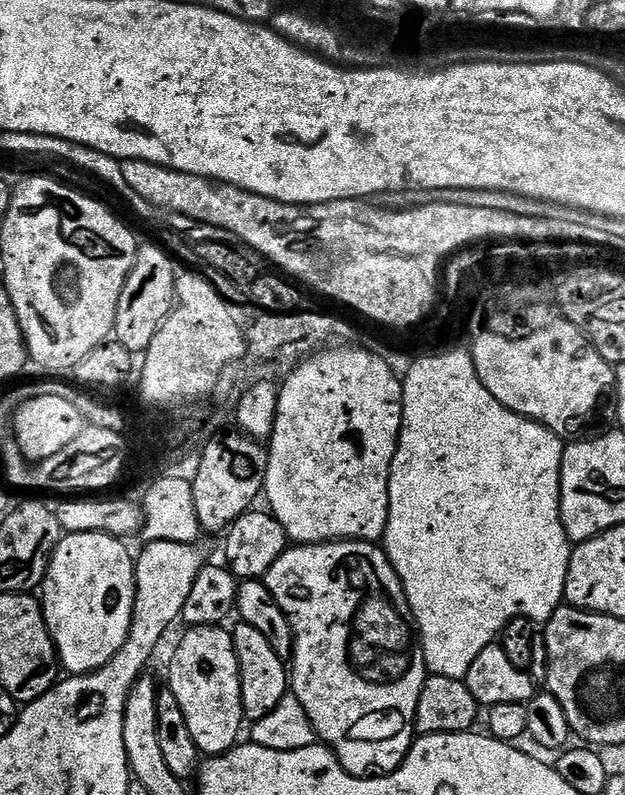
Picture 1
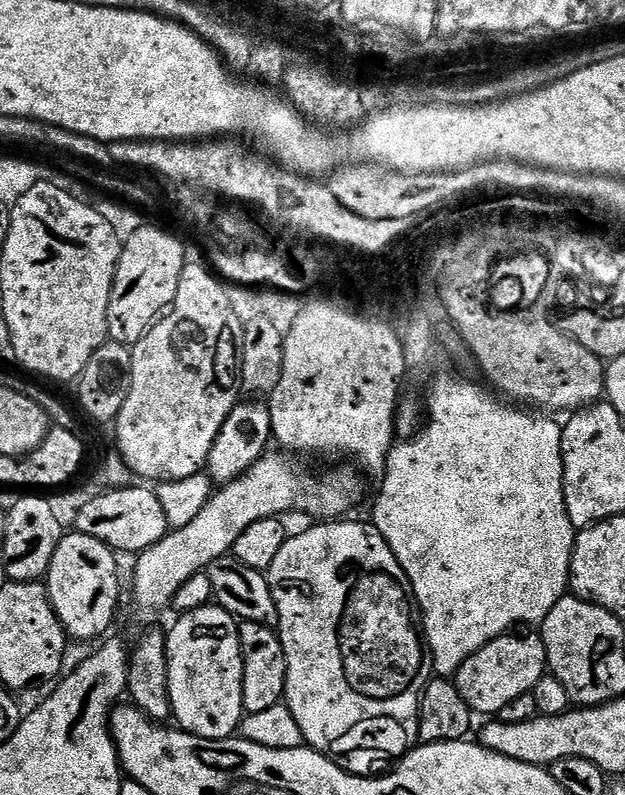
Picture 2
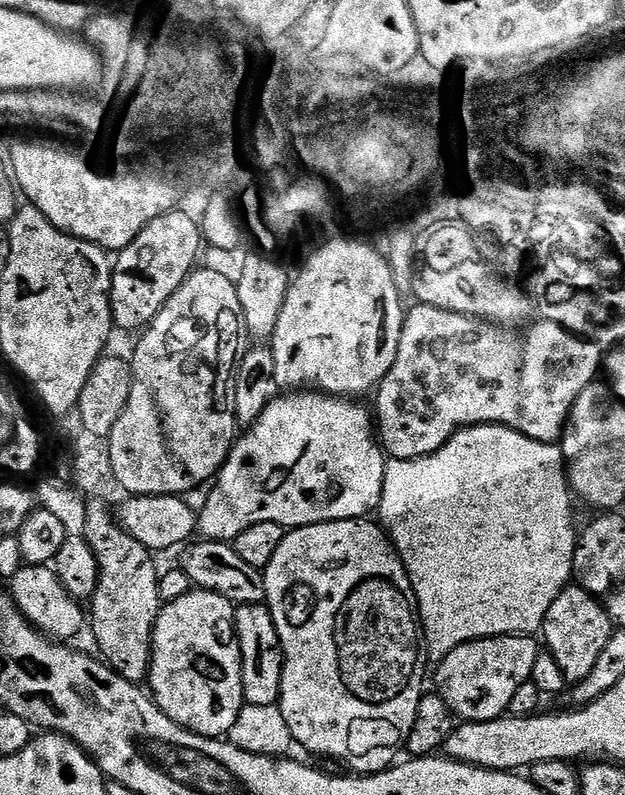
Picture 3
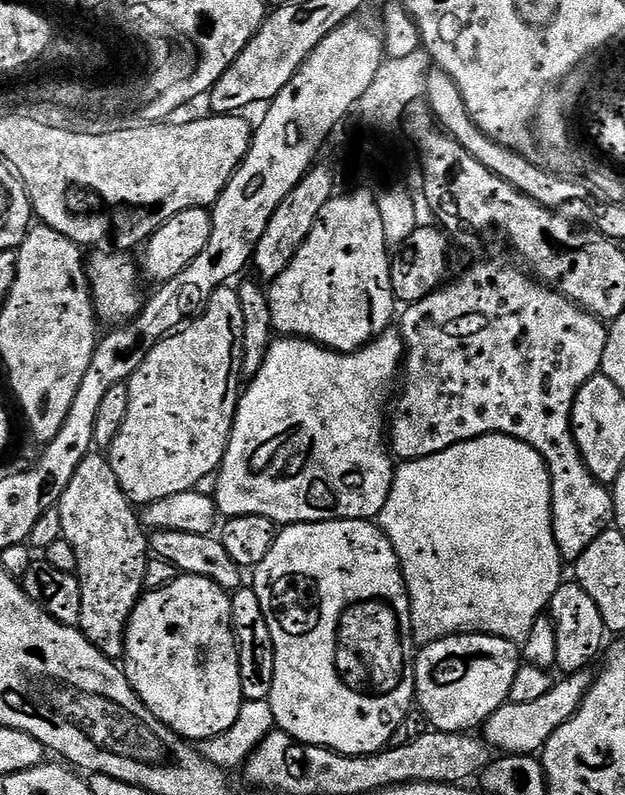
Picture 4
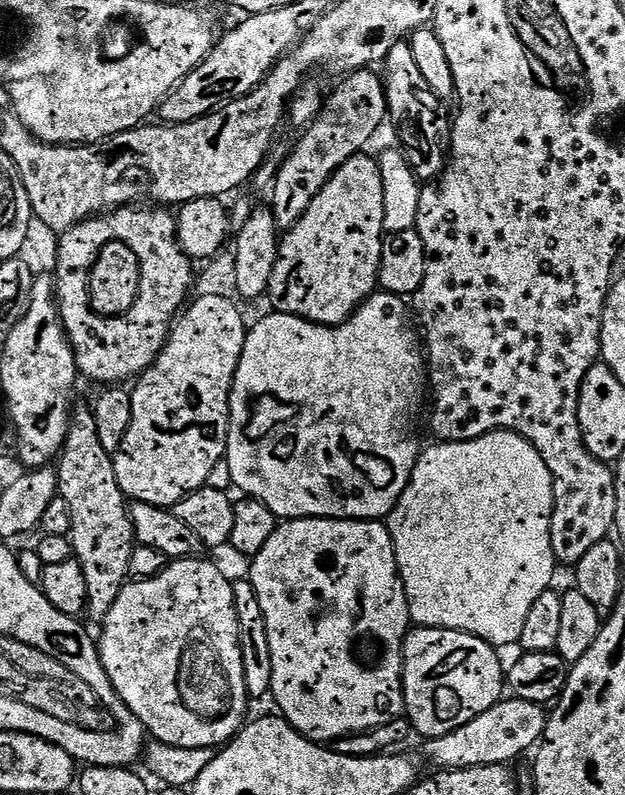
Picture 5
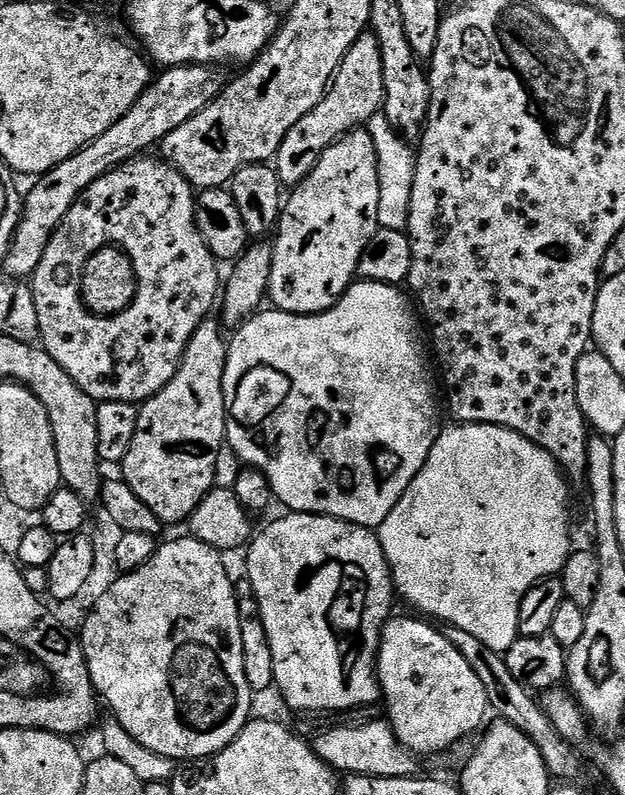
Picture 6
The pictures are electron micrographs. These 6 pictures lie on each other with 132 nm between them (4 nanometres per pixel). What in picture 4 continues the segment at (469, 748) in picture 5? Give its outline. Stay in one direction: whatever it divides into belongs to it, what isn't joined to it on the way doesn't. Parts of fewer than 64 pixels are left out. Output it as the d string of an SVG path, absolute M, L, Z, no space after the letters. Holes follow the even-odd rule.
M588 670L567 673L563 678L557 679L550 694L545 694L534 702L509 702L494 710L494 714L490 714L490 718L482 725L483 740L488 743L489 748L500 754L526 756L539 753L554 730L558 730L558 726L565 724L582 706L594 681L593 673L590 673Z

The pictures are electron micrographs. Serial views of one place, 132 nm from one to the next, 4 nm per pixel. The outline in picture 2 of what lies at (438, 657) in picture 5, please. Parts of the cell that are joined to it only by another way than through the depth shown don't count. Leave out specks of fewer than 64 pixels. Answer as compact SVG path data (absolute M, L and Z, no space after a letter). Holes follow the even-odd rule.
M505 634L494 638L482 650L475 652L457 670L454 683L457 690L466 698L473 713L480 712L484 718L495 717L502 706L514 702L522 694L531 692L534 685L546 675L548 655L544 649L544 639L539 634L524 636L519 640L516 634Z

